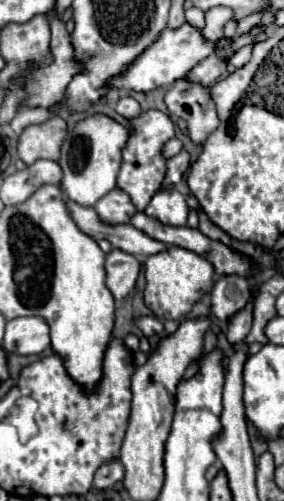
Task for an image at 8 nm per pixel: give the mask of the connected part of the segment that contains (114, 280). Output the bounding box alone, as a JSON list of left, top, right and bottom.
[105,250,141,300]

